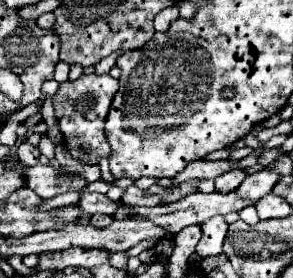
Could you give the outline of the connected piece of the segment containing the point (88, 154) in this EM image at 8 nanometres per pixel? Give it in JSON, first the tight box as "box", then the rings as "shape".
{"box":[54,74,118,164],"shape":[[[82,74],[78,80],[68,80],[60,84],[58,92],[54,94],[54,110],[58,126],[64,134],[64,142],[72,158],[80,160],[82,164],[98,164],[100,158],[110,158],[112,150],[104,134],[104,120],[108,116],[110,104],[114,94],[118,92],[118,80],[110,74],[96,76],[96,74]]]}

